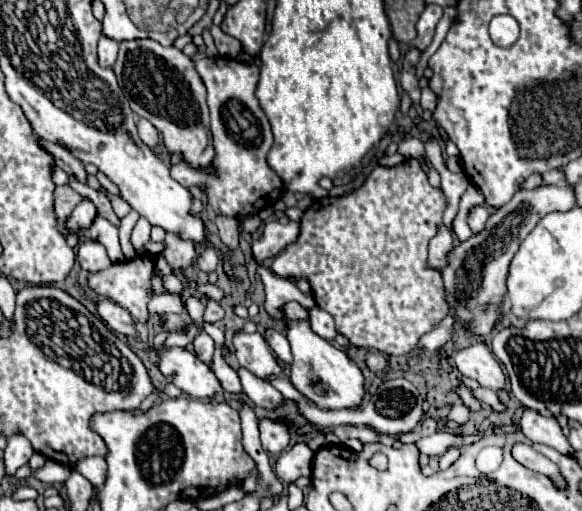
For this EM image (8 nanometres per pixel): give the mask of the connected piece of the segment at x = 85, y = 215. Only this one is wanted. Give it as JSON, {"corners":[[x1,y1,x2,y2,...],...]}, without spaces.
{"corners":[[82,199,82,201,74,207,74,211,70,213,70,217,66,219,64,227,66,227,68,231,72,231,72,233,80,233,80,231,88,229,88,227,94,223,96,217,98,217,98,213,96,213,94,203,92,203,90,199]]}

